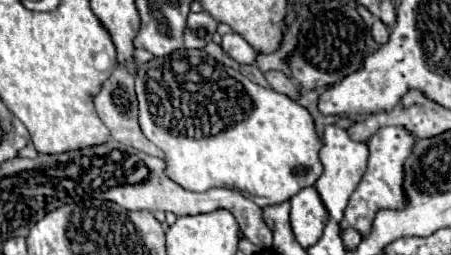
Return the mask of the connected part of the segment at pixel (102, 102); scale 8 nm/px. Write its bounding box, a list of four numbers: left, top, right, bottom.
[95,66,165,158]

